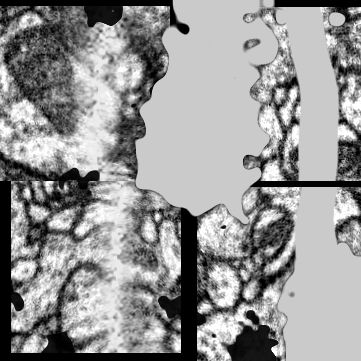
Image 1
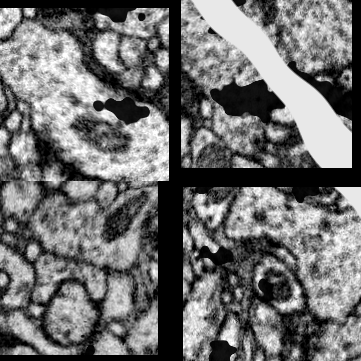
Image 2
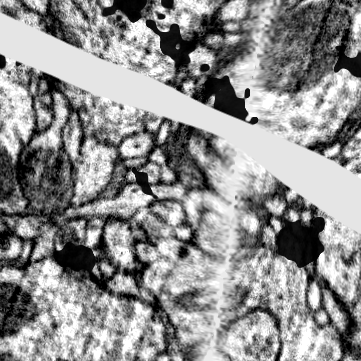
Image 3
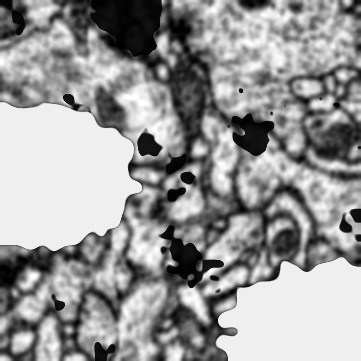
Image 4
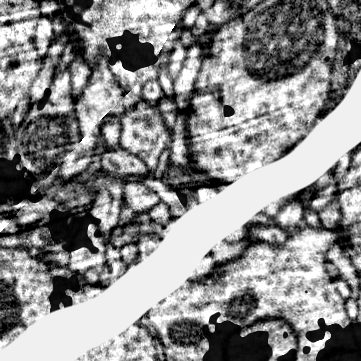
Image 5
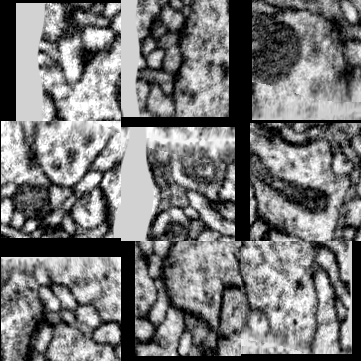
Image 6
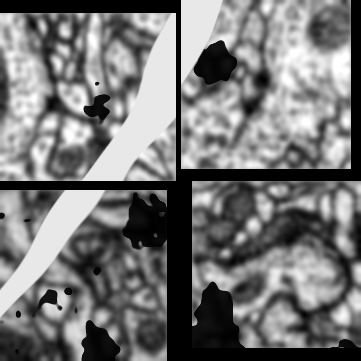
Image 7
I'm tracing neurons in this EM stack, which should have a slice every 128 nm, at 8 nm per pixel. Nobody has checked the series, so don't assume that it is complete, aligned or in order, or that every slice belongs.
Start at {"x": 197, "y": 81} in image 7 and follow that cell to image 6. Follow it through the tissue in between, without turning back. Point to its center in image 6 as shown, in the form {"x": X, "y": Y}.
{"x": 257, "y": 320}

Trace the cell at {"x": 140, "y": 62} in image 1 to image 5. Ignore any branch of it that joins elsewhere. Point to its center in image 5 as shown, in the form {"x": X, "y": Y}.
{"x": 178, "y": 54}

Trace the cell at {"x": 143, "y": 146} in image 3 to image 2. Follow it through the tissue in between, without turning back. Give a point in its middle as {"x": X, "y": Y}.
{"x": 343, "y": 255}

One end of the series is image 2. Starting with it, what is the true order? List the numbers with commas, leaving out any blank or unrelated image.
2, 4, 1, 3, 5, 6, 7

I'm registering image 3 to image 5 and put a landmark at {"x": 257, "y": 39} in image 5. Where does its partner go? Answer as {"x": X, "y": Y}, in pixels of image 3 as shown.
{"x": 291, "y": 44}

